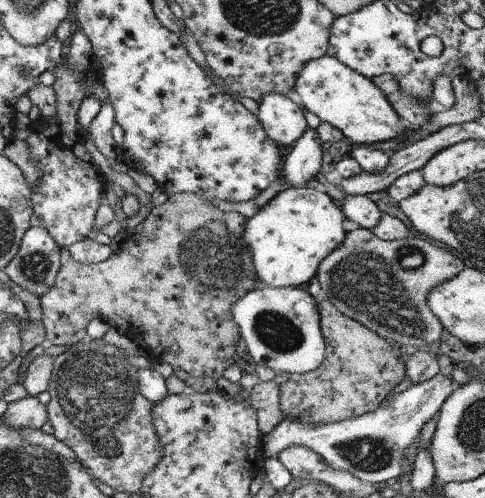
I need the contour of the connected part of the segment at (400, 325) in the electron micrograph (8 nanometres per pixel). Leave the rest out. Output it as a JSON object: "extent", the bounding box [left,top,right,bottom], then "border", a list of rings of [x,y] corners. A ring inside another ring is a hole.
{"extent":[316,226,465,351],"border":[[[350,226],[341,246],[321,261],[316,277],[322,288],[322,296],[329,299],[339,312],[360,322],[381,338],[396,344],[400,349],[416,351],[441,340],[440,336],[444,328],[439,318],[427,306],[429,292],[435,286],[457,276],[465,268],[465,263],[449,250],[434,246],[427,240],[409,236],[401,240],[384,241],[375,236],[371,229]]]}

